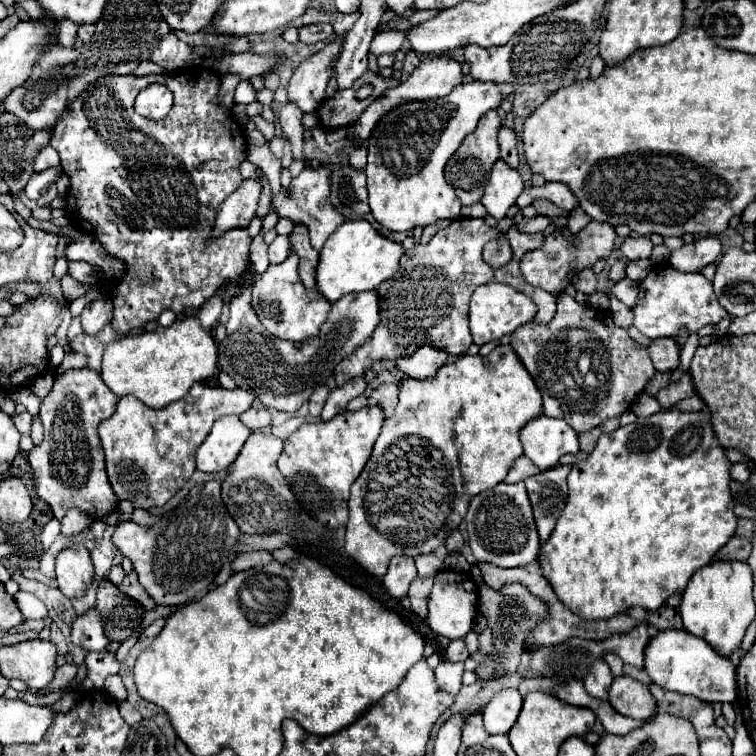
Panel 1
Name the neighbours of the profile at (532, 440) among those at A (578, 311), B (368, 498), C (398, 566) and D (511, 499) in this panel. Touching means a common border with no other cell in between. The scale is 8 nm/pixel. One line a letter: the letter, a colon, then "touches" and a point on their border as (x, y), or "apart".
A: touches (563, 419)
B: touches (520, 431)
C: apart
D: apart

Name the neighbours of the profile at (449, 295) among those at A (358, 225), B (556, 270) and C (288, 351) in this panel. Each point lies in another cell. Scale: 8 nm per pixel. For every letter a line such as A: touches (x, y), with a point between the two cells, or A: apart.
A: touches (393, 274)
B: touches (524, 278)
C: touches (370, 335)

